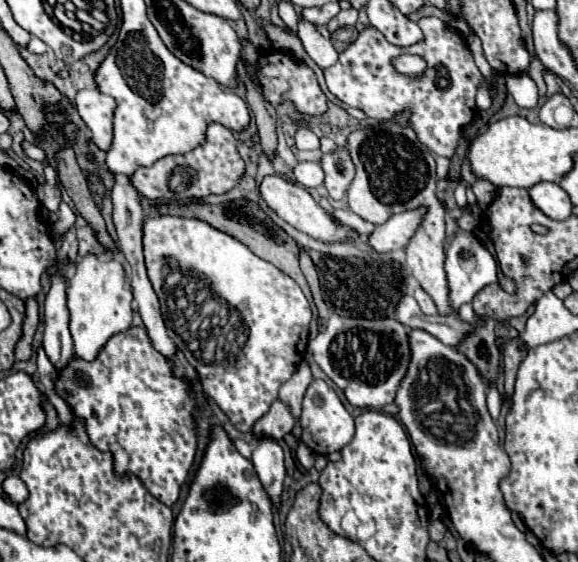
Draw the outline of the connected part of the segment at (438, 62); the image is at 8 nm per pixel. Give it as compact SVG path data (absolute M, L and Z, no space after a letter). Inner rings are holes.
M425 17L421 19L421 31L425 35L423 41L407 49L399 49L397 45L391 45L387 39L383 39L375 27L363 29L359 37L343 53L339 53L337 63L325 69L325 81L337 99L349 107L361 109L367 117L377 121L387 121L403 107L411 107L415 111L415 121L411 121L411 125L419 141L433 153L451 159L455 155L463 127L477 113L475 95L483 83L483 75L477 69L465 39L453 27L437 17ZM401 53L415 53L427 61L429 67L423 79L407 81L393 71L391 59ZM439 67L449 73L449 85L445 89L437 85Z

